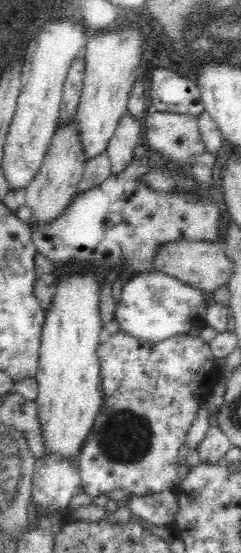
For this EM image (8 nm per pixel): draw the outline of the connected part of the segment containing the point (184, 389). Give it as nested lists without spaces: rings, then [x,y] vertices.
[[[119,331],[101,344],[97,354],[102,408],[94,416],[94,424],[84,437],[77,458],[83,492],[93,499],[114,490],[125,490],[128,496],[146,496],[172,490],[179,479],[178,448],[186,442],[186,432],[196,418],[198,404],[206,402],[220,378],[209,344],[193,333],[177,334],[159,342],[146,342]]]

